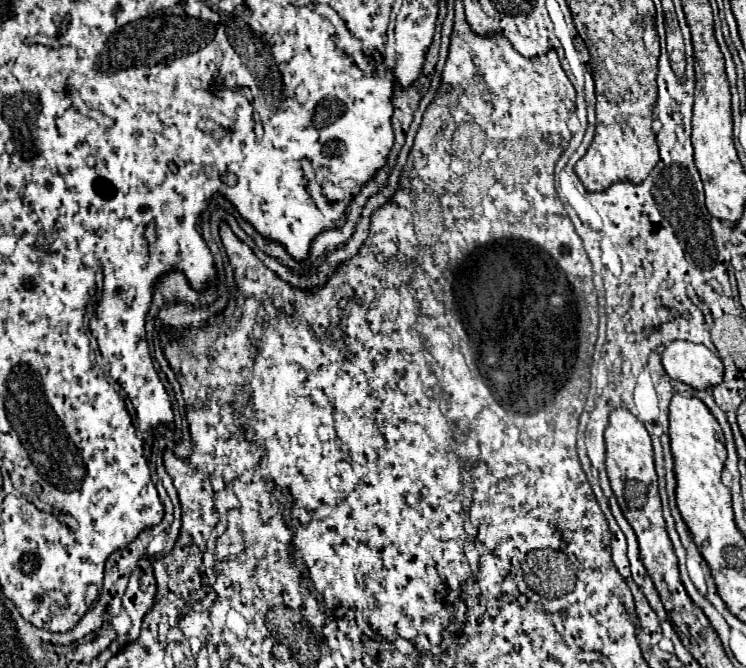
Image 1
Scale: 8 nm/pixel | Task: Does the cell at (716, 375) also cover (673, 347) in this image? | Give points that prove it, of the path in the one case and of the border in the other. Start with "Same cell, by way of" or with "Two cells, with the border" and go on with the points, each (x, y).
Same cell, by way of (691, 351)

